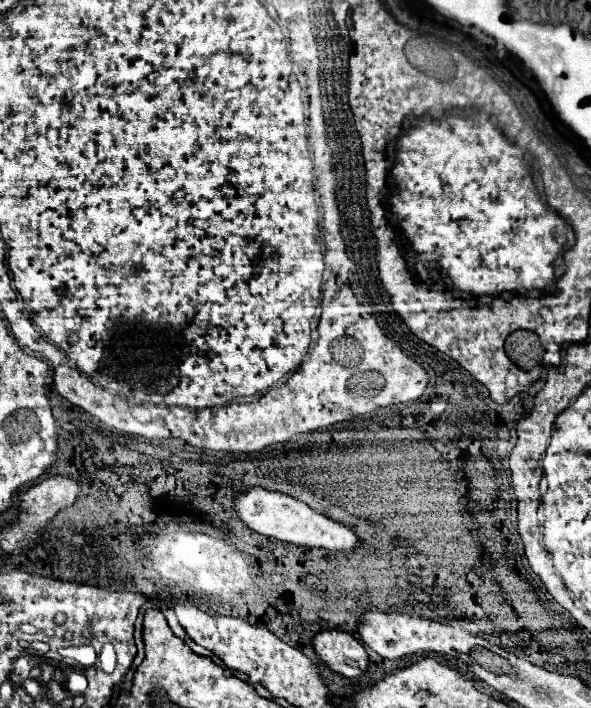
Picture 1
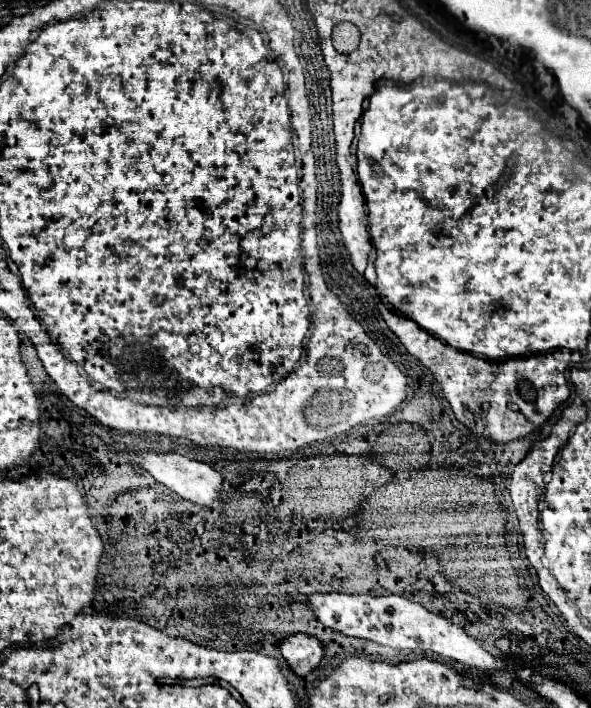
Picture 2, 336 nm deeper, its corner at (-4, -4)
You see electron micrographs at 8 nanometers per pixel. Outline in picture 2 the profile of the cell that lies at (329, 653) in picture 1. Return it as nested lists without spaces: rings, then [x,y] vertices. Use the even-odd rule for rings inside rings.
[[[292,634],[284,638],[278,648],[282,652],[282,658],[288,662],[288,668],[298,676],[312,672],[324,654],[322,642],[306,634]]]

